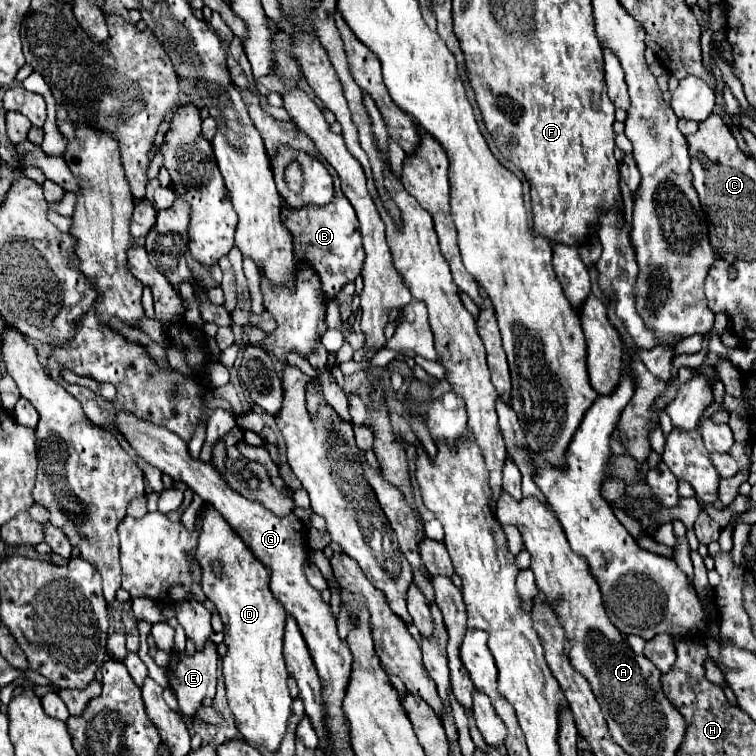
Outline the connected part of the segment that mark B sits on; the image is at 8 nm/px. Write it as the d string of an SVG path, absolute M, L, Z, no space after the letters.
M325 162L327 170L331 172L333 180L335 180L335 196L329 204L325 206L303 206L303 208L289 208L283 206L283 222L285 226L291 230L293 234L293 250L295 256L299 260L307 260L315 272L321 276L321 284L323 284L323 292L325 298L333 298L349 280L355 280L357 274L361 272L363 266L363 246L361 246L361 236L359 236L359 222L355 216L353 206L349 204L349 200L345 198L345 194L341 192L339 186L339 178L337 172Z

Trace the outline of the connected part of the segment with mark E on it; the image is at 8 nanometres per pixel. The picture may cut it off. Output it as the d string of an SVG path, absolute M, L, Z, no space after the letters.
M207 642L203 652L195 652L193 656L173 656L167 674L171 680L171 688L179 700L179 710L193 718L201 708L205 698L215 698L217 684L217 646Z

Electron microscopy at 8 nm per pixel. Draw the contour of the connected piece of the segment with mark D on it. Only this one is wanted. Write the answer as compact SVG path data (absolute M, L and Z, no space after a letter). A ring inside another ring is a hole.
M205 508L201 512L203 528L199 534L199 546L197 546L197 560L203 572L201 586L205 596L215 604L215 608L221 614L221 620L225 624L225 644L227 644L227 656L223 658L223 676L225 676L225 686L227 686L227 700L229 708L235 714L237 730L241 736L251 744L255 742L257 746L263 746L267 752L279 752L281 740L287 734L287 722L293 716L293 698L289 696L287 688L287 668L283 660L283 628L285 628L285 618L287 612L275 600L275 596L269 590L269 570L251 554L251 550L245 546L245 542L231 530L231 526L223 520L219 512L213 508ZM219 562L221 574L213 574L211 564Z

